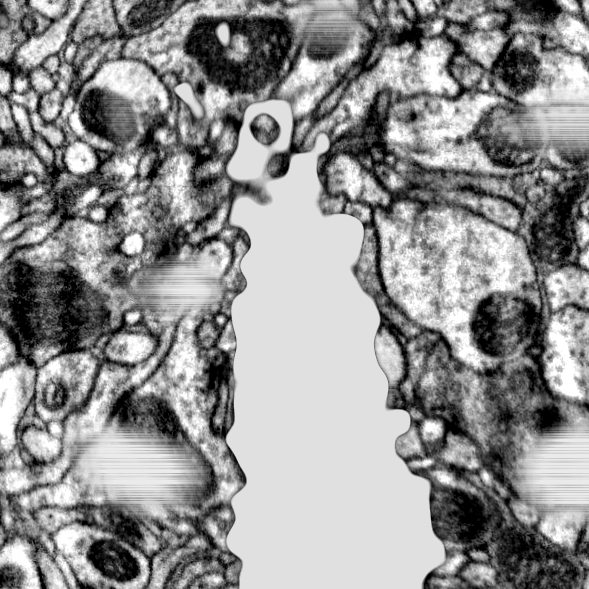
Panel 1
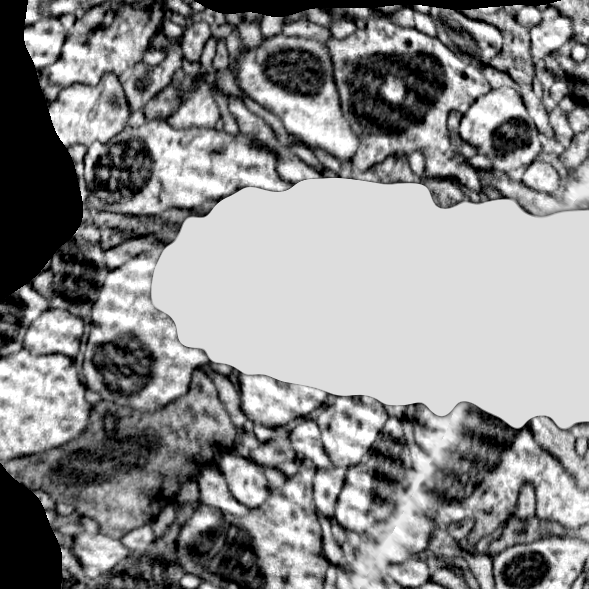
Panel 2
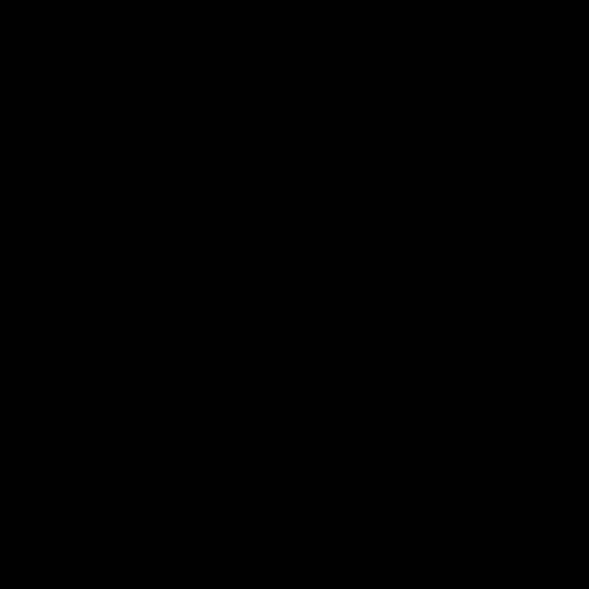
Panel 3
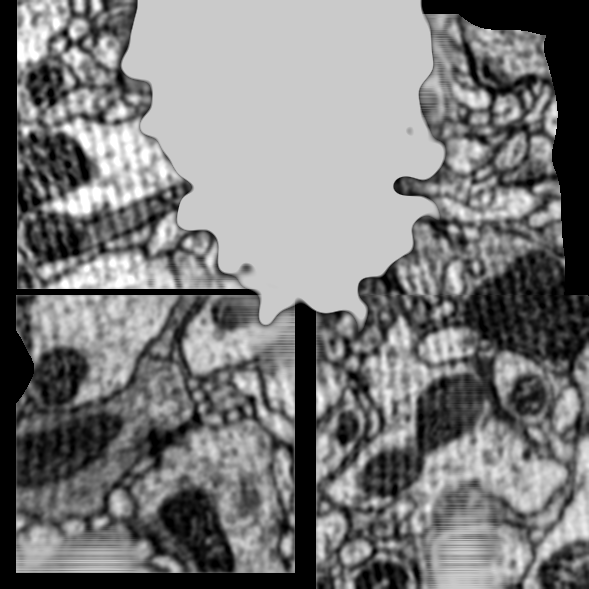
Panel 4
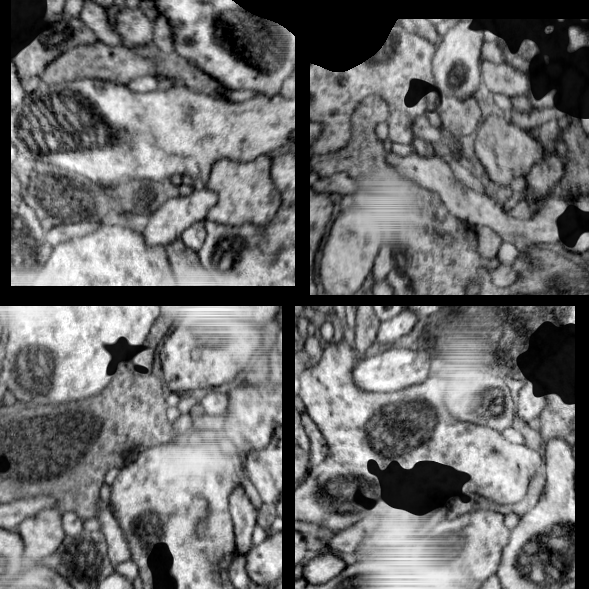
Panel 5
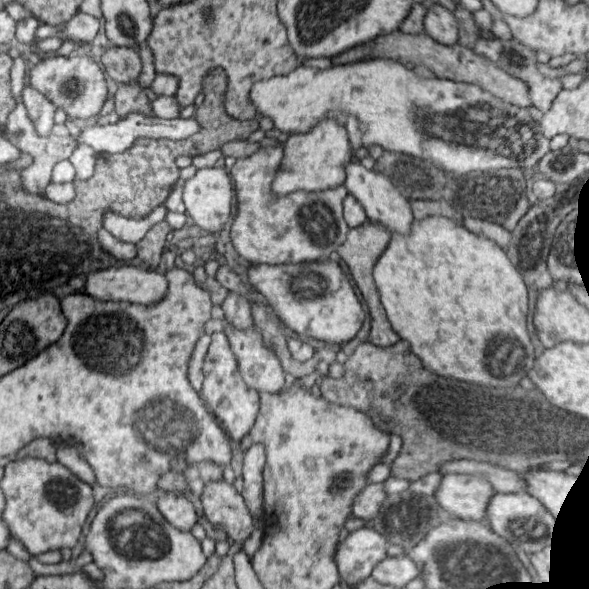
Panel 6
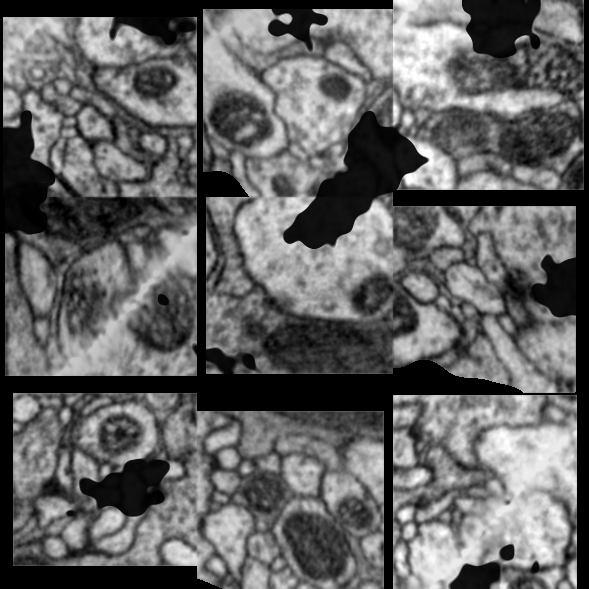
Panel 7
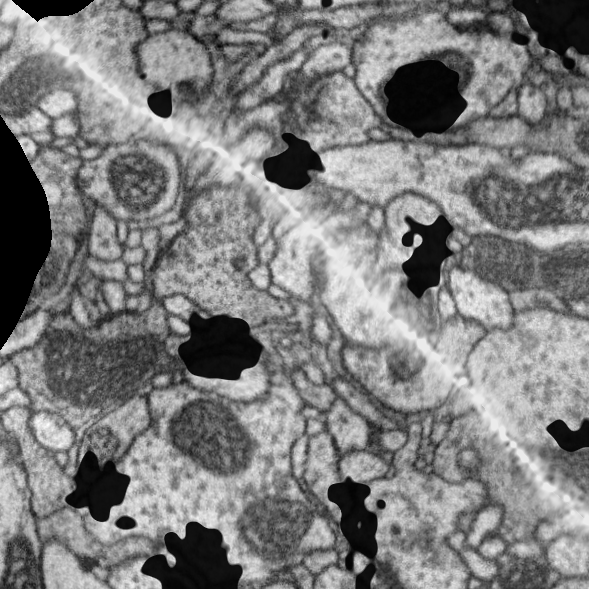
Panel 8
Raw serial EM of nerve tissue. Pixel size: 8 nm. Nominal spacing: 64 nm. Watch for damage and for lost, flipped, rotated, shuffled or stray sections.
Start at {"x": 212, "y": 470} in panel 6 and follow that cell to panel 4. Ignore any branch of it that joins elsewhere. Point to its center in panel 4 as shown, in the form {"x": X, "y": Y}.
{"x": 360, "y": 522}

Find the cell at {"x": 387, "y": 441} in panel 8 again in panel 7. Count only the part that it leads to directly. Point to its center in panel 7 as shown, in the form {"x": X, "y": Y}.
{"x": 152, "y": 143}

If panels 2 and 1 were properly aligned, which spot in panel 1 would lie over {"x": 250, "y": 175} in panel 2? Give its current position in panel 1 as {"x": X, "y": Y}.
{"x": 364, "y": 139}

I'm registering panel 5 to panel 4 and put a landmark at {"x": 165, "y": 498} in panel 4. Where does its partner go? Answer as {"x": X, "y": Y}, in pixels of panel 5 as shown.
{"x": 130, "y": 510}

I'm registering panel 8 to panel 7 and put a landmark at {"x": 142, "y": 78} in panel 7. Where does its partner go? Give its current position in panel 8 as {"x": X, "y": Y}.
{"x": 395, "y": 363}

